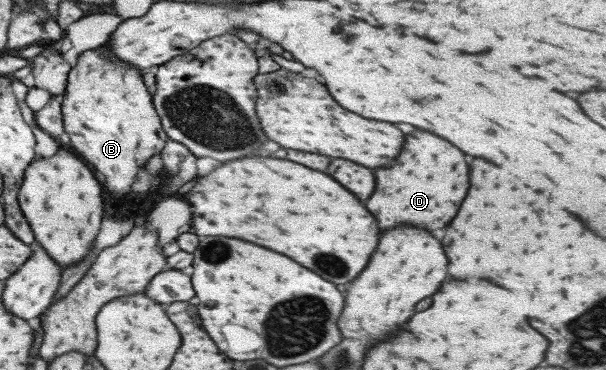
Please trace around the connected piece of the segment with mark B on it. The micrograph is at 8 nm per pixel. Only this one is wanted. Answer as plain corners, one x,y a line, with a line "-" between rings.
49,42
44,44
44,49
38,55
30,59
30,64
34,85
48,91
51,97
61,96
64,141
70,143
76,155
80,155
80,159
88,163
94,173
102,175
104,179
98,181
106,191
116,197
130,192
137,168
143,167
138,165
146,164
148,158
159,155
167,140
152,103
152,94
146,90
140,70
120,61
110,50
105,50
104,46
79,53
74,65
70,66
58,51
50,49

